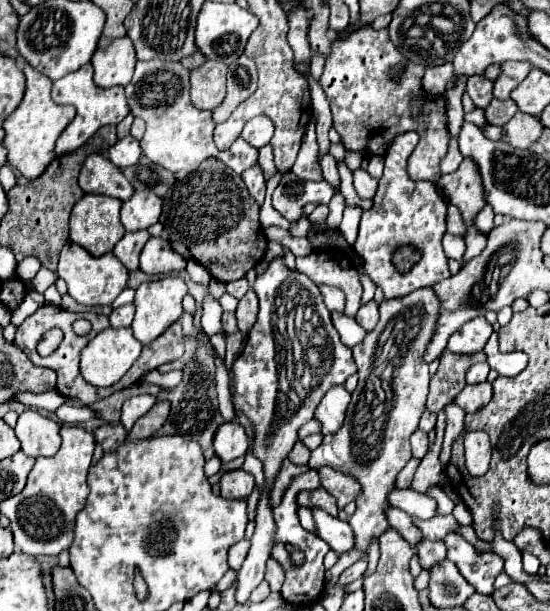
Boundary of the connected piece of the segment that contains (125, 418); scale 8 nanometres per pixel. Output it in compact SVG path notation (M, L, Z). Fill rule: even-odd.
M140 394L140 396L134 396L134 398L130 398L130 400L124 402L120 422L124 424L126 432L132 430L134 422L136 422L142 414L146 414L148 408L150 408L154 402L156 402L156 400L148 400L148 394Z

